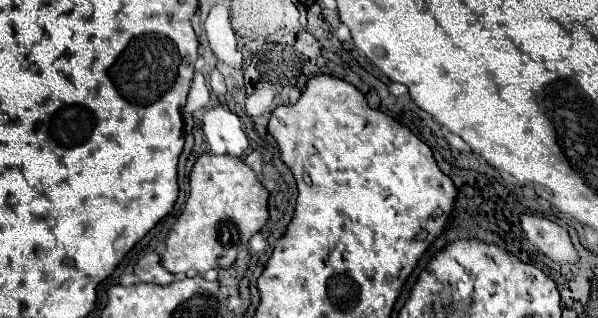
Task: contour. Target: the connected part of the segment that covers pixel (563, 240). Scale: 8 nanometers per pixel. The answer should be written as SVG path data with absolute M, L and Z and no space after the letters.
M524 213L520 217L522 229L528 237L528 241L538 247L546 257L550 257L552 261L558 263L576 263L578 255L572 247L570 235L564 227L560 227L558 223L540 217L540 215L530 215Z

